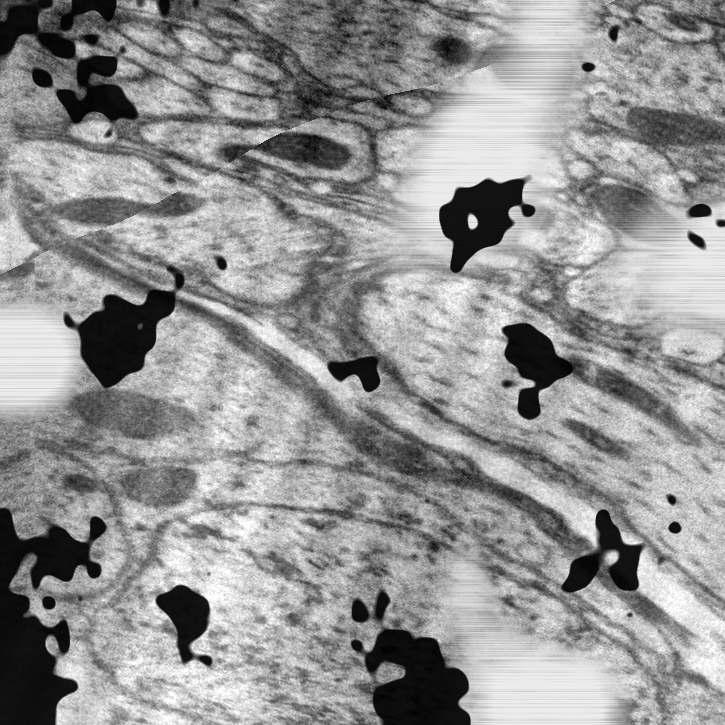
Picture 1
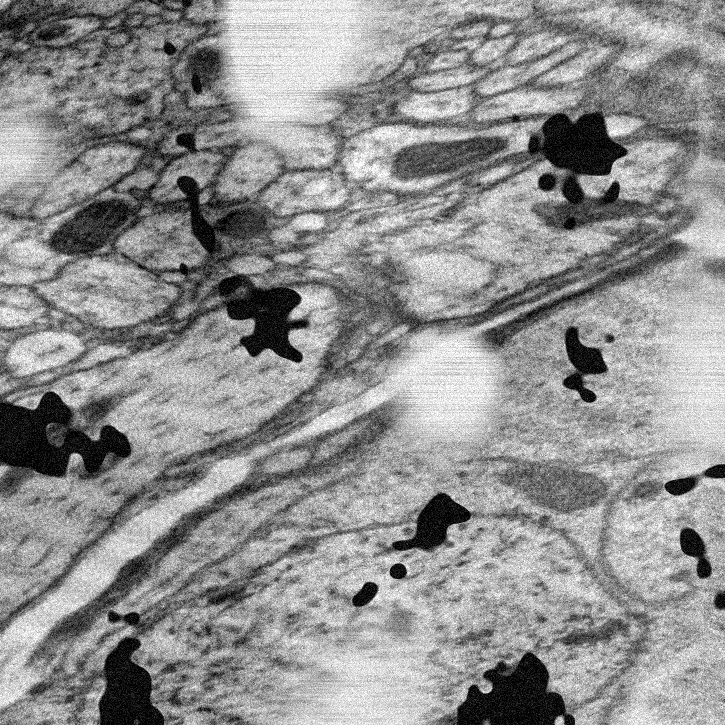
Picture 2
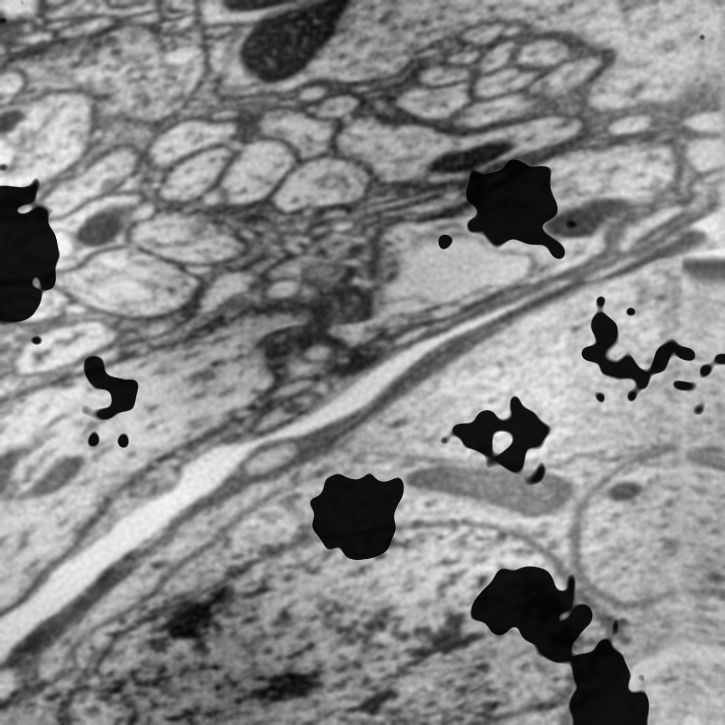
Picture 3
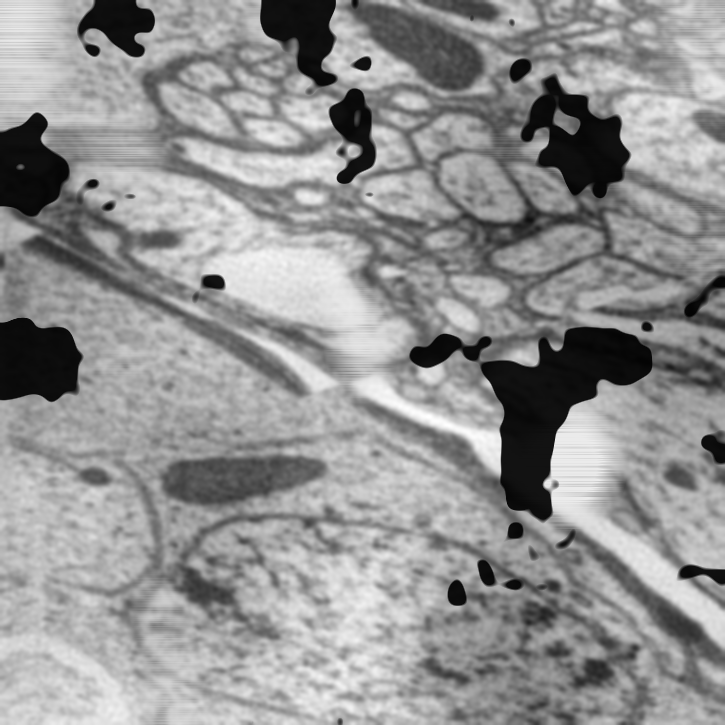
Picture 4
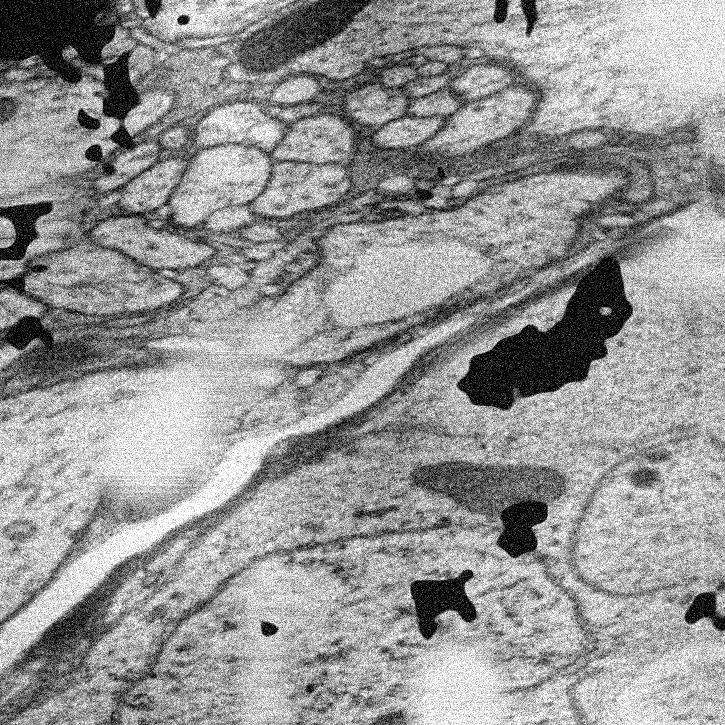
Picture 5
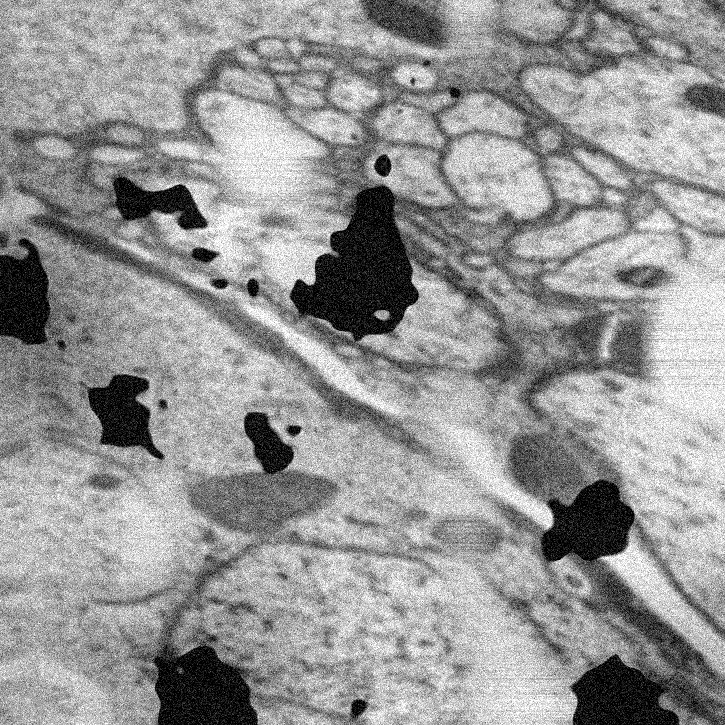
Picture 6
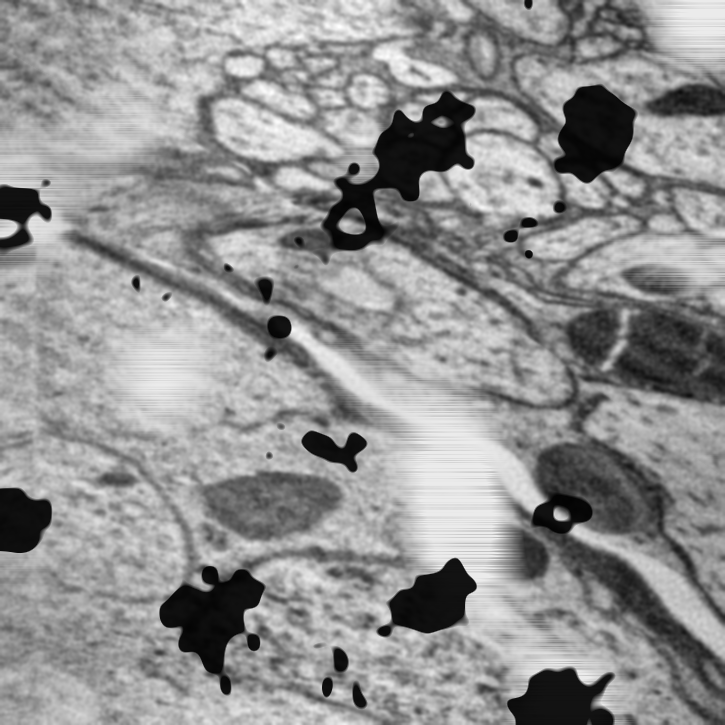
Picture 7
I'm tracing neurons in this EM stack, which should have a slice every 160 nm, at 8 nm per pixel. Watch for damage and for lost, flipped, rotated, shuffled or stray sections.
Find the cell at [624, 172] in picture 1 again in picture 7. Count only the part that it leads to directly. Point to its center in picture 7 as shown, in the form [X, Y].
[717, 217]

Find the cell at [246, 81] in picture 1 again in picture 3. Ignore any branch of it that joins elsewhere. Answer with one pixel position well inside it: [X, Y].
[443, 75]

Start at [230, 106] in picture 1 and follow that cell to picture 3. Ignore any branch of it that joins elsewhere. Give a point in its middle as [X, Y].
[423, 104]

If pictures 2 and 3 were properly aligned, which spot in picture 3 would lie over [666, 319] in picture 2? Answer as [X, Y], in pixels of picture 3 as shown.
[645, 324]

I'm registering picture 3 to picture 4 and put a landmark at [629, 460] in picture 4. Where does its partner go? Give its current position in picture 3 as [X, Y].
[91, 471]

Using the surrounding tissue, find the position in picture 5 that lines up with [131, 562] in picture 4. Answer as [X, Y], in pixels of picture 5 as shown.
[610, 568]

